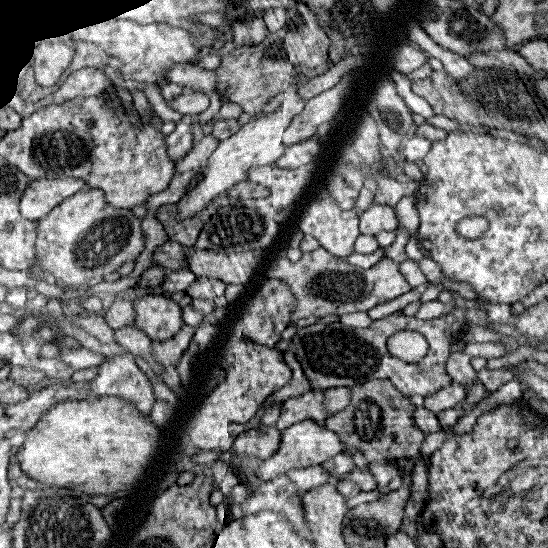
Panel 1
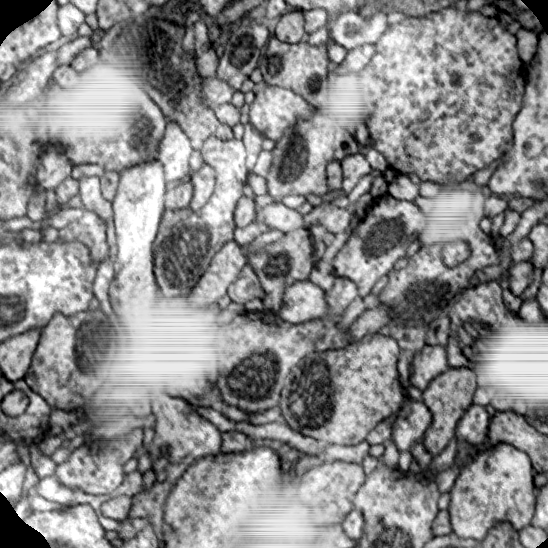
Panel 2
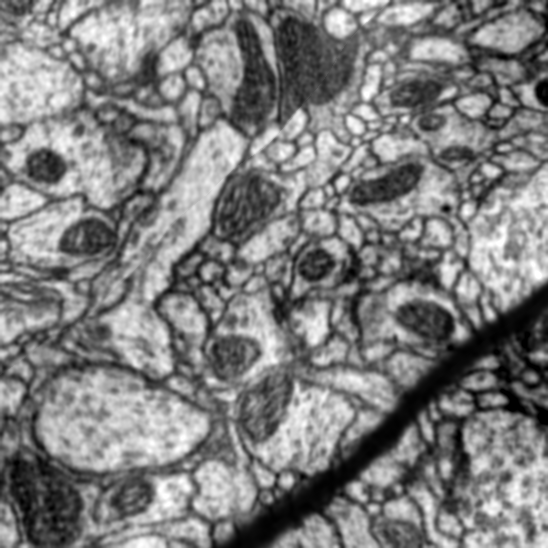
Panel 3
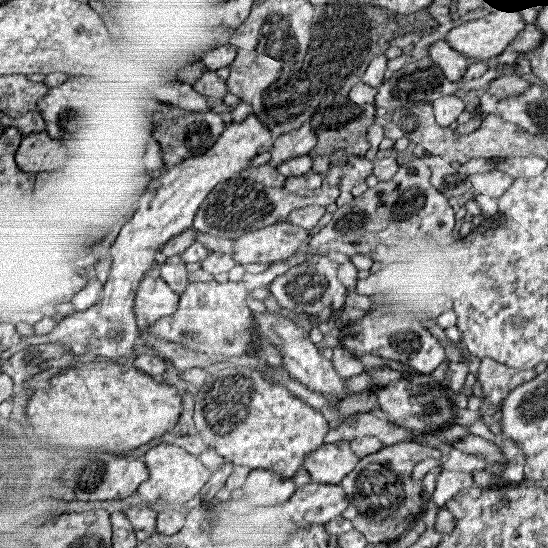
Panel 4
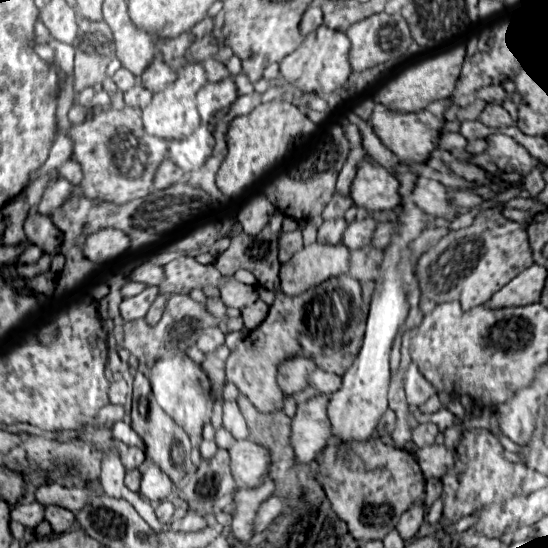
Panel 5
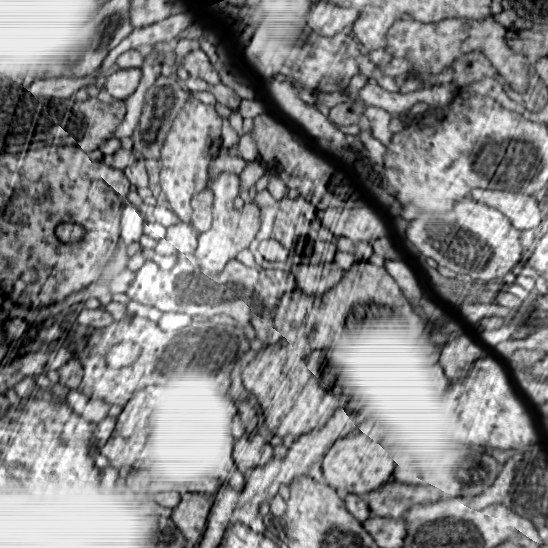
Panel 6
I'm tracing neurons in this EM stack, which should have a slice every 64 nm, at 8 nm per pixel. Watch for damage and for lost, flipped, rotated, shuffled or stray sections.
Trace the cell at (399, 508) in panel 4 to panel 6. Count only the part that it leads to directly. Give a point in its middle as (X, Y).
(143, 433)

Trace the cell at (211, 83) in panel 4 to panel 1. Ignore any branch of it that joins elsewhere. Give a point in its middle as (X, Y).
(194, 104)

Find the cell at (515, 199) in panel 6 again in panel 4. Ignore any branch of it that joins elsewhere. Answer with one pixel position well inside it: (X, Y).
(37, 153)

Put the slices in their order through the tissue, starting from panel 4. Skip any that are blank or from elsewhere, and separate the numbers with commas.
4, 3, 2, 5, 1, 6

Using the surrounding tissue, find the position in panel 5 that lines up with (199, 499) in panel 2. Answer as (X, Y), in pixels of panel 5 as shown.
(414, 79)

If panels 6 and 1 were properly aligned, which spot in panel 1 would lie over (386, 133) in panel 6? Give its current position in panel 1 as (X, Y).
(176, 138)

